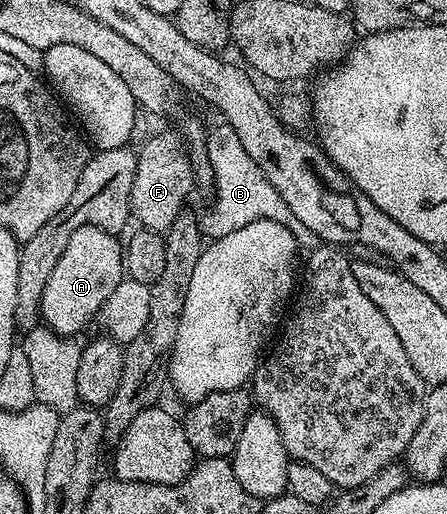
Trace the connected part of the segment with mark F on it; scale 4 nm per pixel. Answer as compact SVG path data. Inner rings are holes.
M178 131L154 132L137 148L137 174L133 174L131 215L144 229L166 233L167 227L184 211L187 195L196 187L191 158Z

